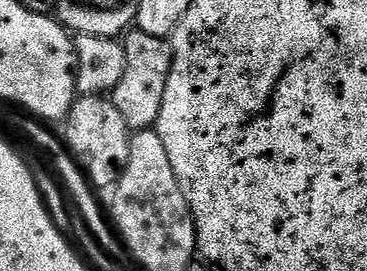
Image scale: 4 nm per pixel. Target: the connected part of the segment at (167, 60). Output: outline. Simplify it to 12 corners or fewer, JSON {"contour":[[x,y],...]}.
{"contour":[[137,29],[125,36],[112,98],[131,132],[160,117],[174,49]]}

